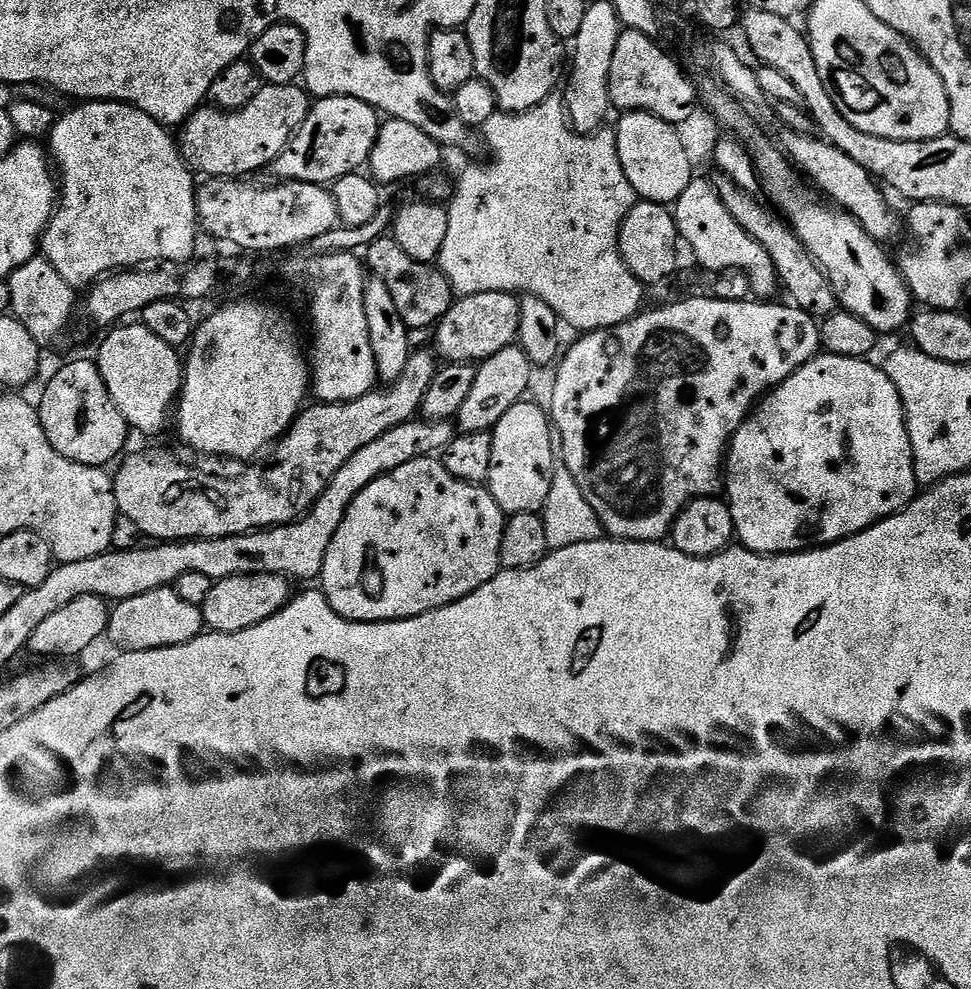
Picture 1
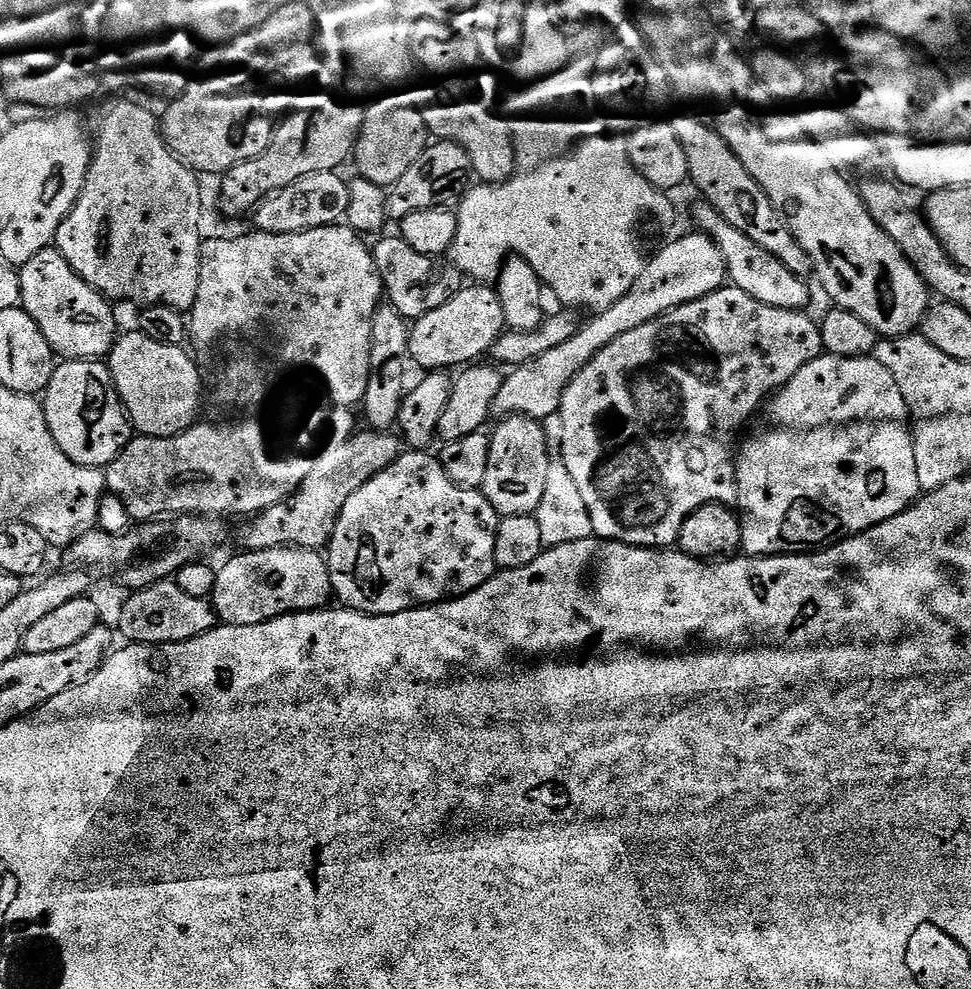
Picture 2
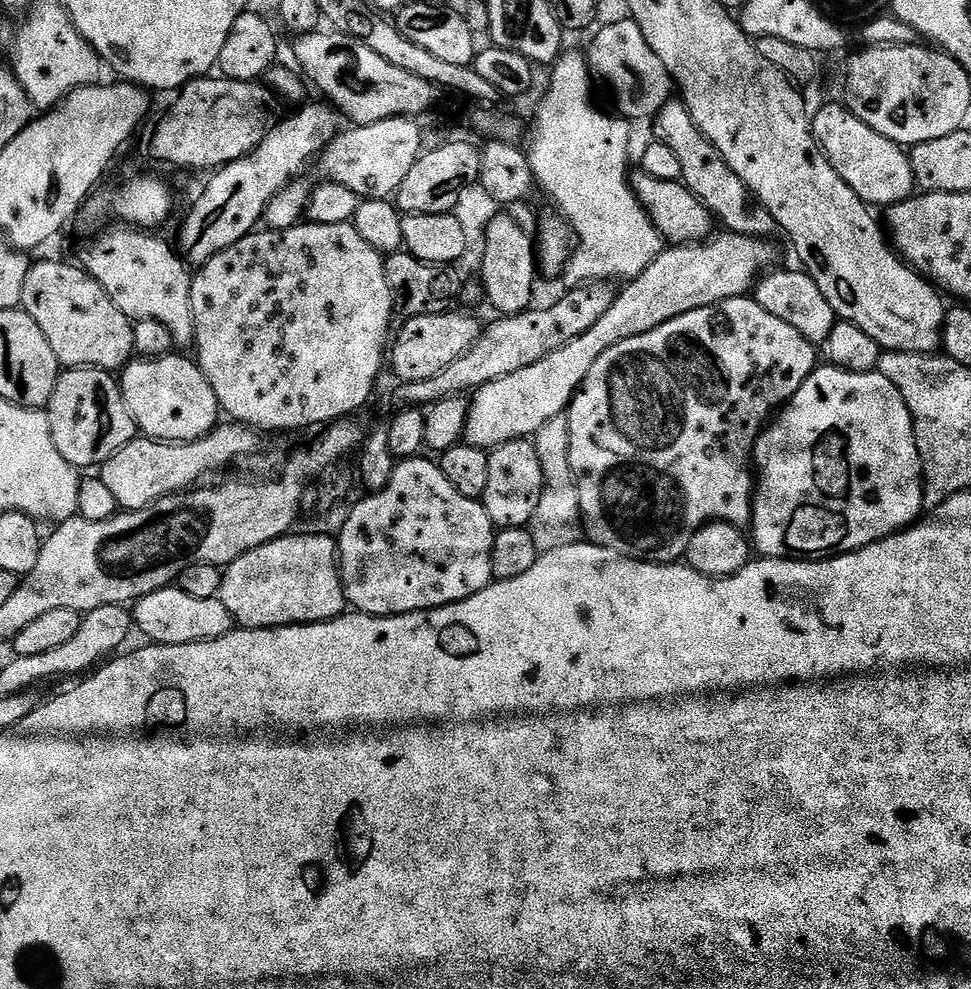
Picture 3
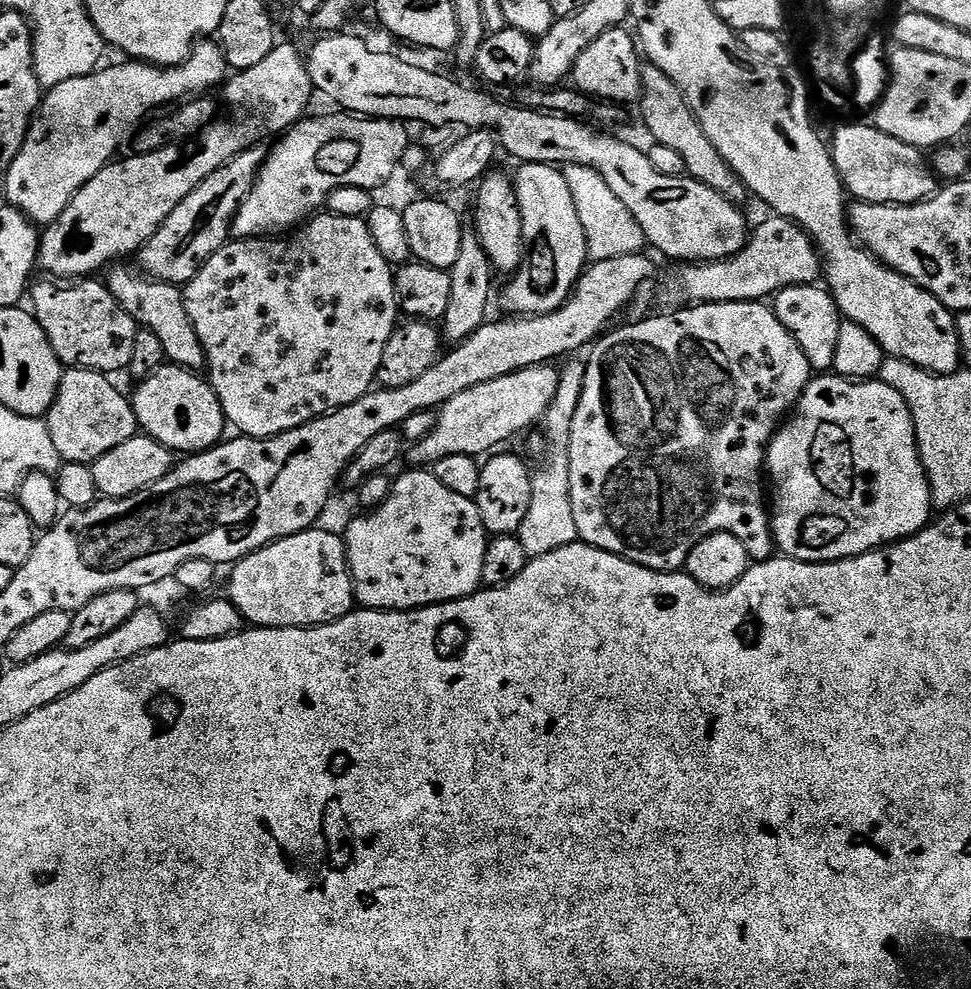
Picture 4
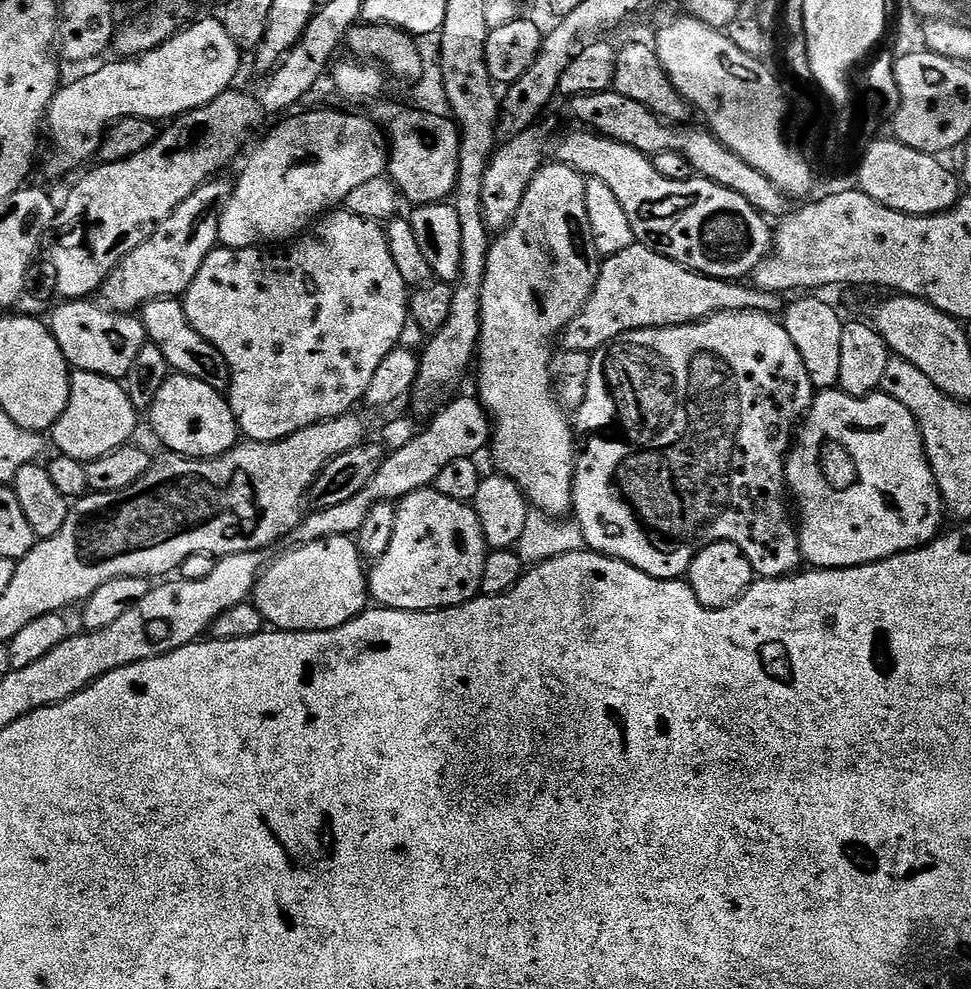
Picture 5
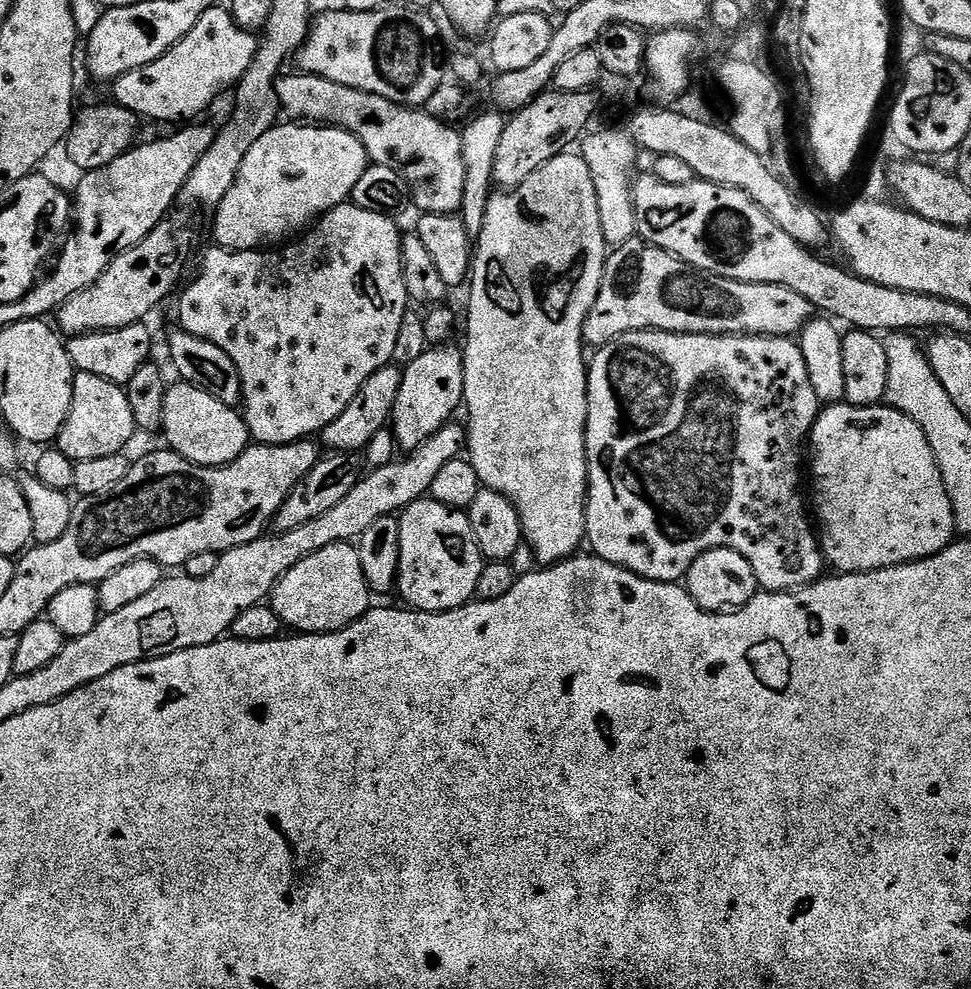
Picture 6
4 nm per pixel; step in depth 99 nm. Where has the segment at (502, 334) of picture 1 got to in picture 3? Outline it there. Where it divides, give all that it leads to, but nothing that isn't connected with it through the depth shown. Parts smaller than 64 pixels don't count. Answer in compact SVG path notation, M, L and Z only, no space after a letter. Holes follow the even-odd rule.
M449 310L442 314L426 314L425 316L409 316L403 321L400 333L395 333L390 344L390 364L392 372L400 382L422 382L422 378L434 378L434 374L442 374L450 362L458 362L470 346L480 337L482 323L476 316L468 312Z

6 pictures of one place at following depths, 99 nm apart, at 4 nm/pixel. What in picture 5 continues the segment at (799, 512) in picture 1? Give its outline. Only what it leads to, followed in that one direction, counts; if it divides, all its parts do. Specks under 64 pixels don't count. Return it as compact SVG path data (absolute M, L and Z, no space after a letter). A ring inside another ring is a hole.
M839 390L817 391L807 416L804 417L795 433L794 443L788 454L788 463L784 466L784 475L787 491L790 493L795 507L796 504L800 507L800 516L798 512L800 555L807 563L808 560L812 563L809 565L813 569L853 568L863 564L873 564L879 560L921 548L923 544L929 544L930 541L941 535L940 523L943 522L944 516L946 517L946 509L924 449L924 439L920 433L920 427L916 424L914 414L910 414L910 410L906 410L906 406L902 406L902 402L886 395L882 390L877 390L870 396L851 396Z

